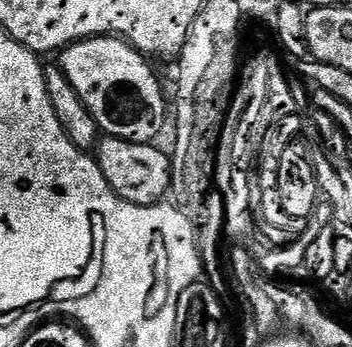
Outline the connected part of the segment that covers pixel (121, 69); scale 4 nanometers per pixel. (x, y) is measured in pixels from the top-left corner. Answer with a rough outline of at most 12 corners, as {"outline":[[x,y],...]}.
{"outline":[[127,40],[62,49],[63,74],[106,136],[159,139],[166,96]]}

